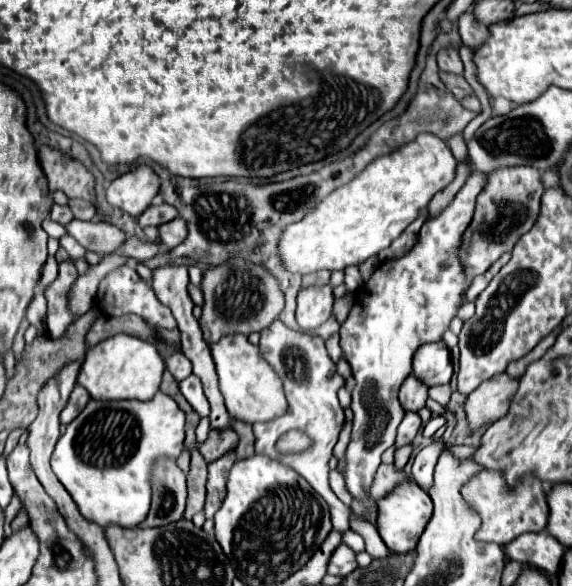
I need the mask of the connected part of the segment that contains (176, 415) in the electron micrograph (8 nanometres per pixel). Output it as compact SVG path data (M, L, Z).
M158 392L152 400L90 400L86 408L66 426L52 454L52 470L64 488L78 504L84 518L106 526L110 522L124 528L134 528L146 518L152 498L152 470L160 458L178 460L184 450L184 426L186 418L178 404Z

